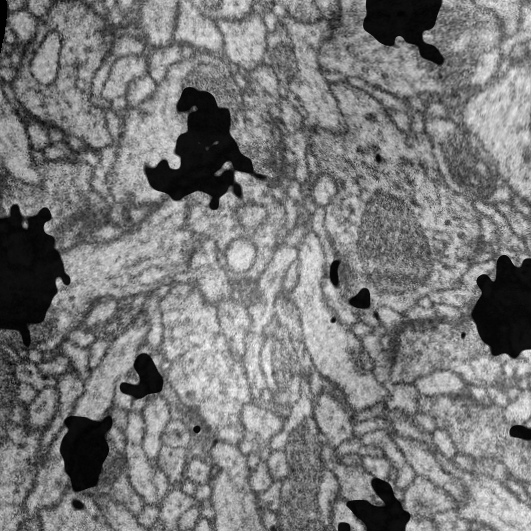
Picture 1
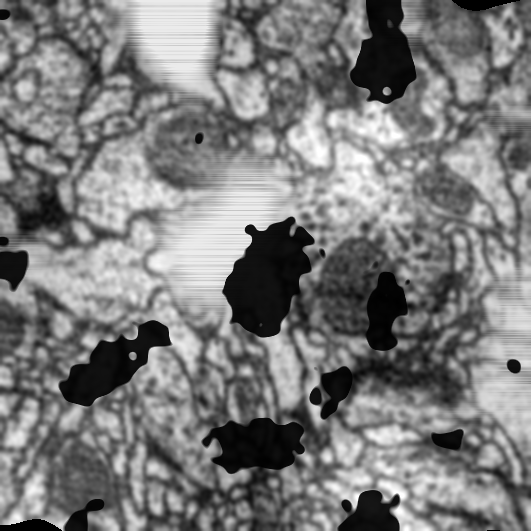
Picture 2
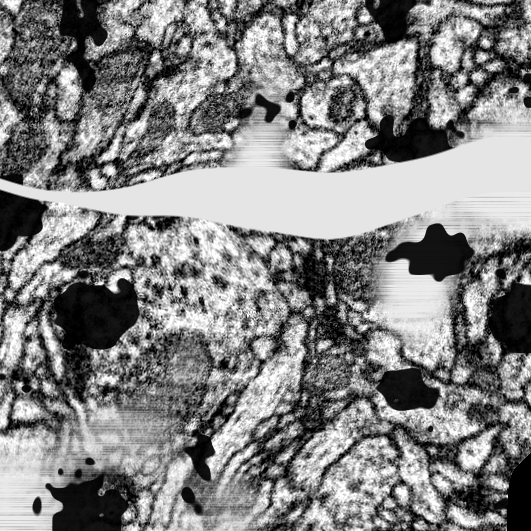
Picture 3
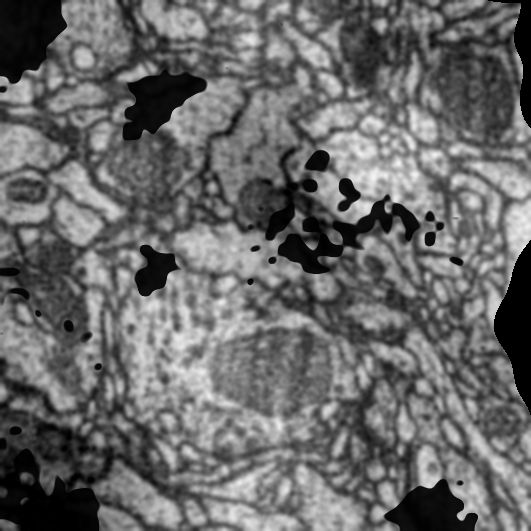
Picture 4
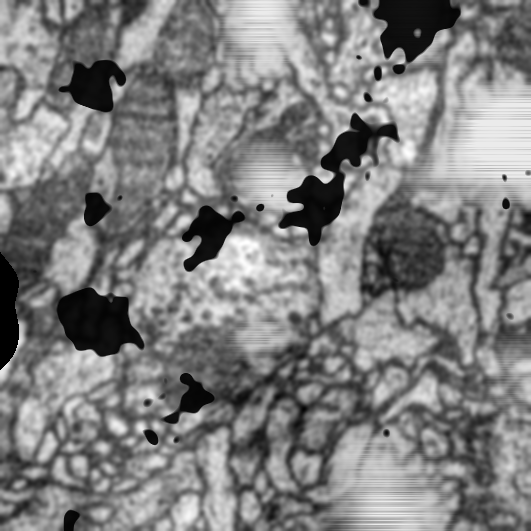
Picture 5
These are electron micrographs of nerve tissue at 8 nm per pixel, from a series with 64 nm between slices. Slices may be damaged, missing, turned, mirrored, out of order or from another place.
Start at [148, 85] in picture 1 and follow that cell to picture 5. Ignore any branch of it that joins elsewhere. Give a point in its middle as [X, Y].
[462, 231]

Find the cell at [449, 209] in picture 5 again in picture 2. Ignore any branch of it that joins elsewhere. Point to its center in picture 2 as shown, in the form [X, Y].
[148, 101]

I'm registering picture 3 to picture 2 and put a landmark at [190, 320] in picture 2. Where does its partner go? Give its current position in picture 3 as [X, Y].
[333, 421]

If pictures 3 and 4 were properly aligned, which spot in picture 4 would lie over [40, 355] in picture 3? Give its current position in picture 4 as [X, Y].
[243, 487]

